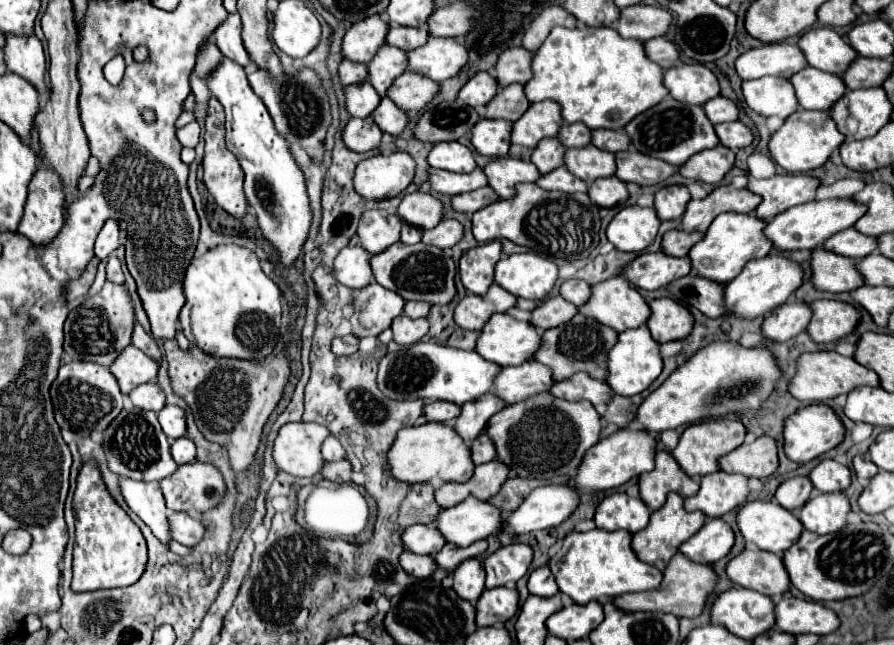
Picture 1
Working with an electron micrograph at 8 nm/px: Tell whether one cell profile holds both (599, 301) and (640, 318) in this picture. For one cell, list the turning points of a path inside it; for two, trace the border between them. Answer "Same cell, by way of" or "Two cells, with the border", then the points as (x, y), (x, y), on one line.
Same cell, by way of (618, 306)

